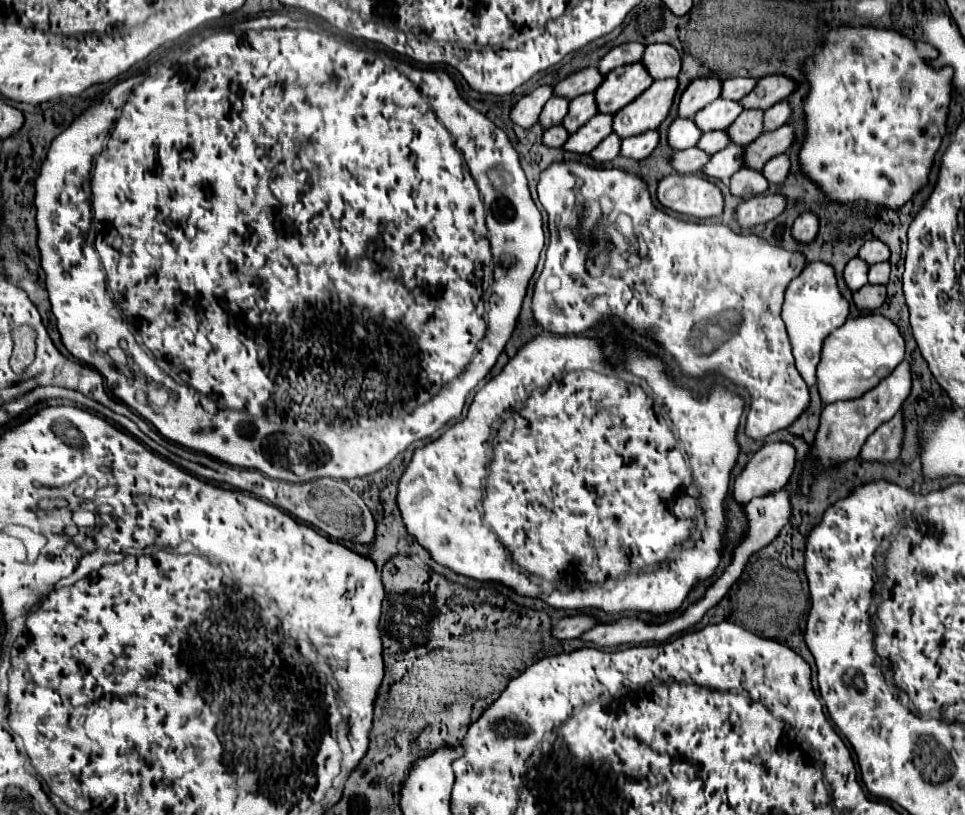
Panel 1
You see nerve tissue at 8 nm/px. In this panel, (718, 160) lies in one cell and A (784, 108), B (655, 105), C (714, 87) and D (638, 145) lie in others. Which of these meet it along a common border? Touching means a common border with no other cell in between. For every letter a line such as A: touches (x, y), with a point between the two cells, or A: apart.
A: apart
B: apart
C: apart
D: apart

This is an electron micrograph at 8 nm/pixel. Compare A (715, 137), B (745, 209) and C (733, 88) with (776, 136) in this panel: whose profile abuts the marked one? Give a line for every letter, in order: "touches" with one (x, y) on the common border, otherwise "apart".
A: apart
B: apart
C: apart

